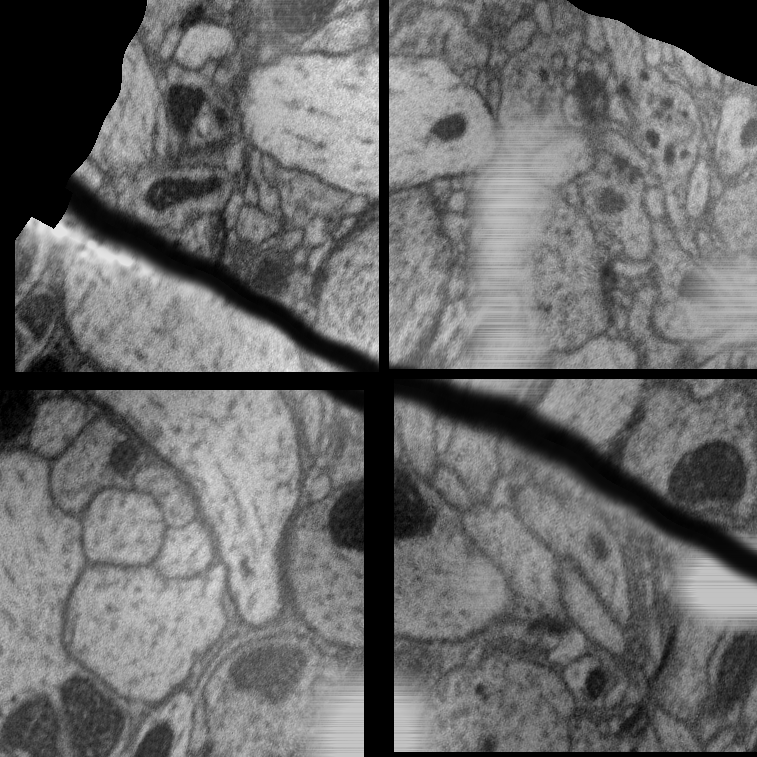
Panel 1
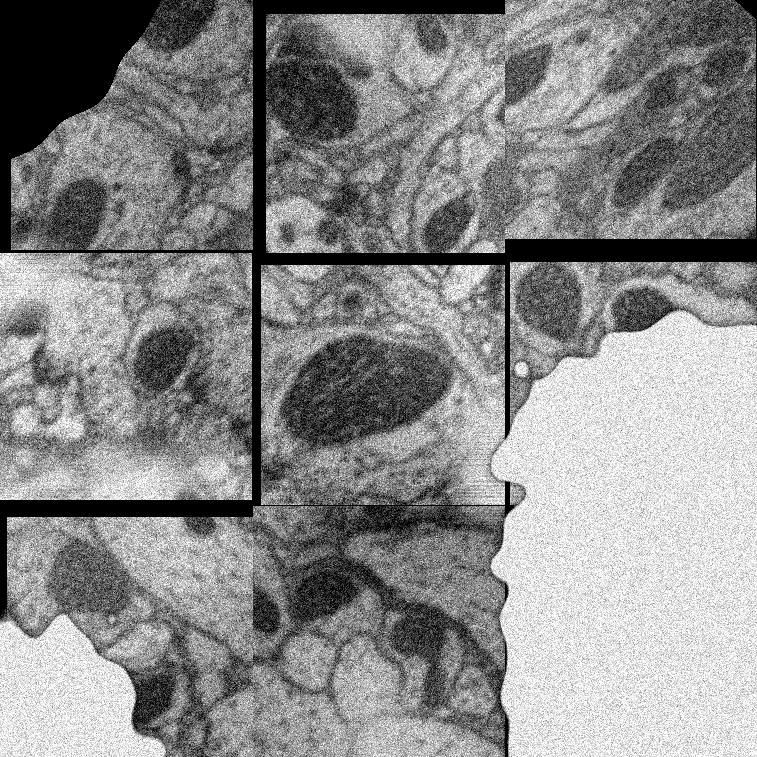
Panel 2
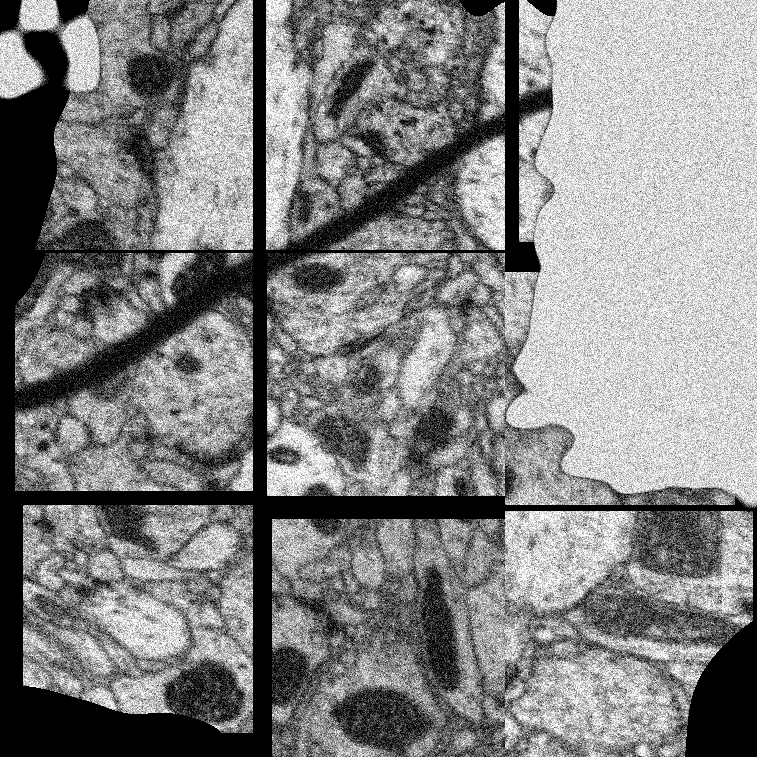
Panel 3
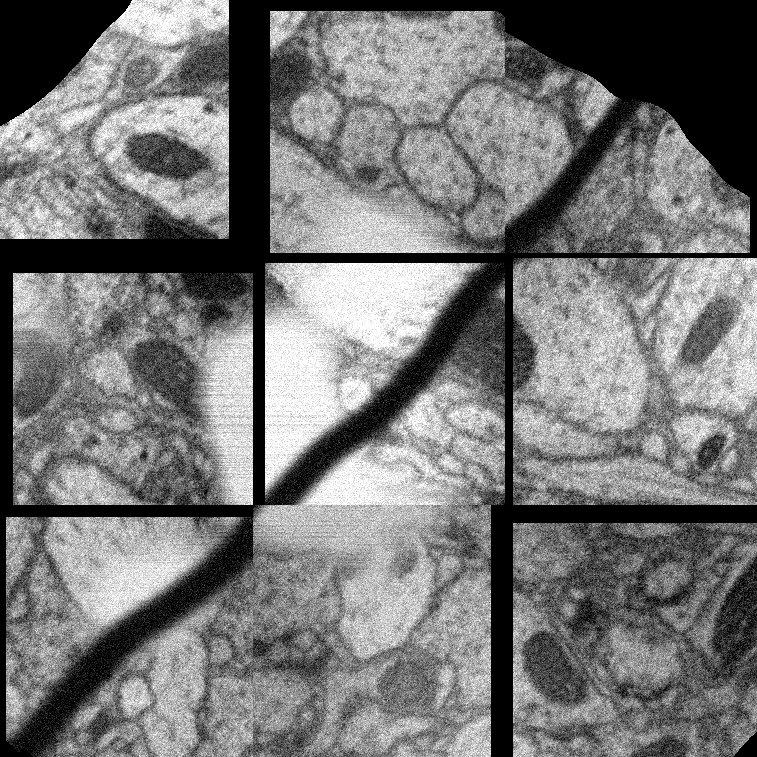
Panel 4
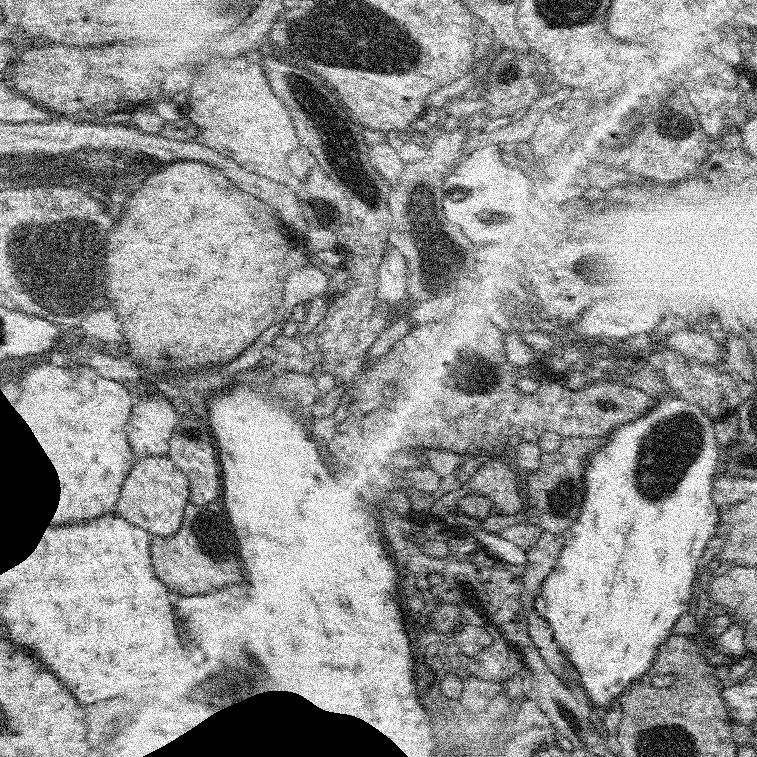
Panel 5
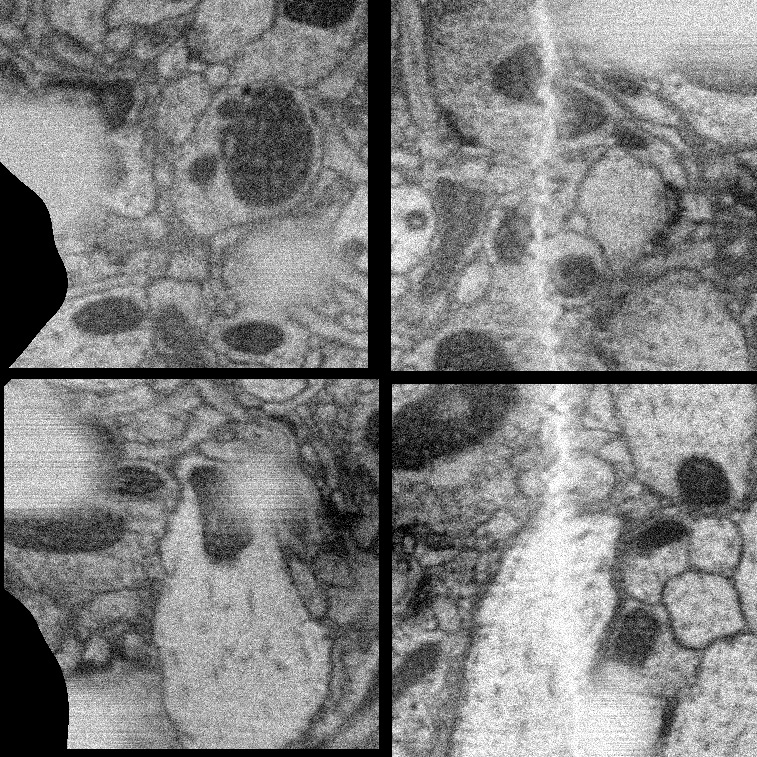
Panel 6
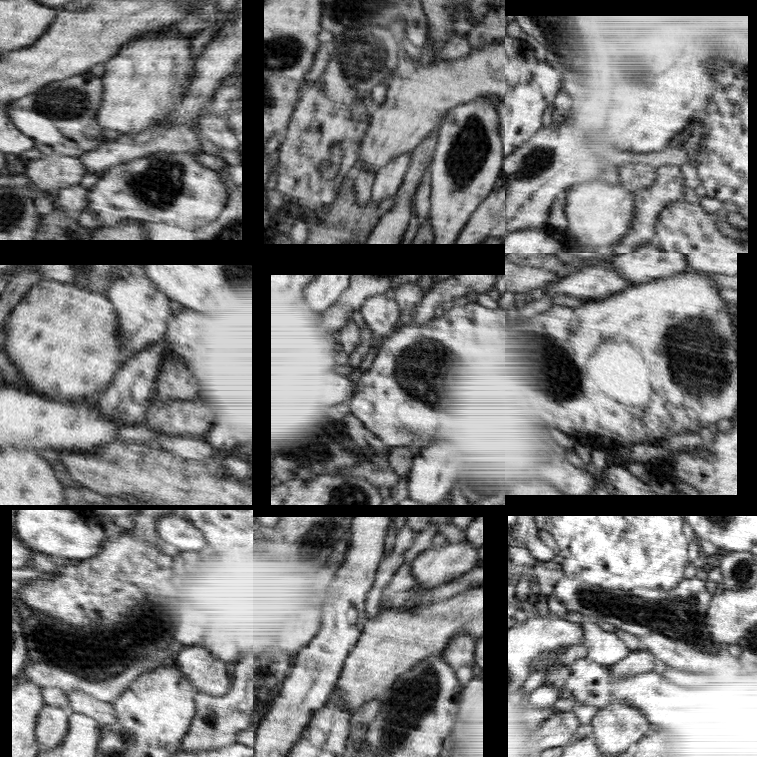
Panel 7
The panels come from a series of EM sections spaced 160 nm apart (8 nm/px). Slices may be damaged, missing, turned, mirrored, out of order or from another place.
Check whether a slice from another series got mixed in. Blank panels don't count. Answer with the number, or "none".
7

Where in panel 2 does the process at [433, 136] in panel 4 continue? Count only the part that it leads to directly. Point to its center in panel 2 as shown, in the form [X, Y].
[365, 682]

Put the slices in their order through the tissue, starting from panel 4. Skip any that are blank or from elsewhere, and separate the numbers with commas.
4, 1, 3, 5, 6, 2

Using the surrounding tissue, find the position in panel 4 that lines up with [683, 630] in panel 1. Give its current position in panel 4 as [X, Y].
[701, 575]

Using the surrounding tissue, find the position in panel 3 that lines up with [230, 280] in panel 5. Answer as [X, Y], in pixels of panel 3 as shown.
[534, 487]

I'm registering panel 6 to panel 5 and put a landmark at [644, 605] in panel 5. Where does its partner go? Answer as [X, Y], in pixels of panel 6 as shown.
[204, 648]

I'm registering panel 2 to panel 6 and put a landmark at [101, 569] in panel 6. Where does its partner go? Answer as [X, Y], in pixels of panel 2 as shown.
[732, 208]

